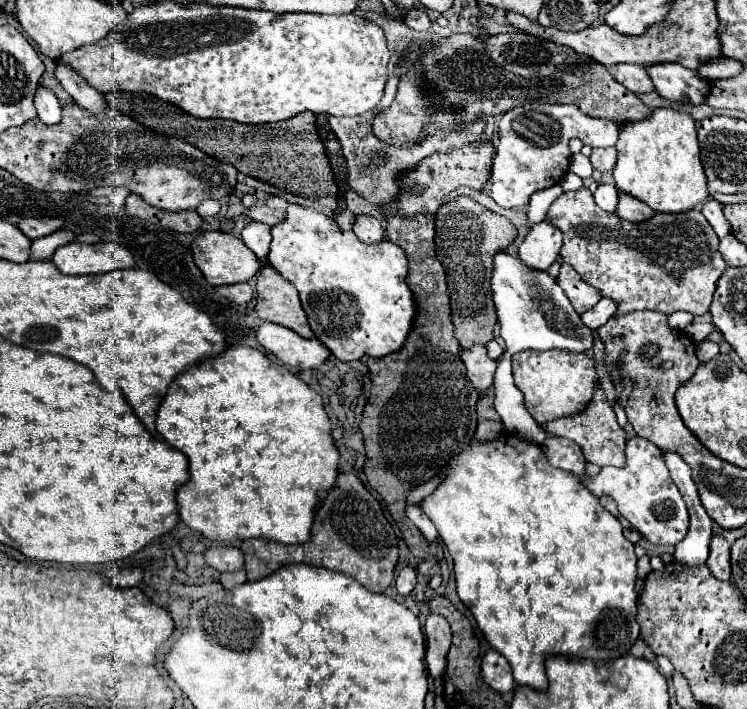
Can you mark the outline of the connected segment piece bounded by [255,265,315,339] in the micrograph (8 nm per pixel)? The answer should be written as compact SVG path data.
M269 265L263 267L257 277L255 311L263 321L273 321L291 327L305 339L315 337L307 323L307 315L301 307L297 289Z

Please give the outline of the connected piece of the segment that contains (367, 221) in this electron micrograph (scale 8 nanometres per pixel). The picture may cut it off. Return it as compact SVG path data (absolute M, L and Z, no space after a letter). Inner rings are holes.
M357 215L353 231L363 243L369 243L369 245L385 241L385 231L383 231L381 223L375 217L369 217L369 215Z

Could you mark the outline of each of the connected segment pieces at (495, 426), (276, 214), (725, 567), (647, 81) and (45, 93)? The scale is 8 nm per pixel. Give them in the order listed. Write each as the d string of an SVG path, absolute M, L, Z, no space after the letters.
M479 421L477 425L477 431L475 431L475 439L477 441L493 441L501 435L501 423L495 423L495 421Z
M259 205L259 207L251 207L247 209L245 213L251 221L259 221L259 223L265 223L269 227L281 223L281 217L285 217L285 211L283 209L269 209L265 205Z
M721 535L713 537L707 567L719 581L729 581L731 578L730 549L731 545L727 543L725 537Z
M629 63L617 65L615 67L615 81L637 95L655 91L655 85L653 85L651 77L647 75L647 69L641 69L639 65L629 65Z
M39 87L37 95L35 95L35 107L37 107L37 117L45 125L55 125L61 121L61 105L49 89Z

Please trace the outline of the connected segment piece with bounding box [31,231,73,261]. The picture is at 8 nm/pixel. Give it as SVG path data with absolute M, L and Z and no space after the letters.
M55 231L43 239L37 239L31 243L31 259L41 259L41 261L51 259L53 251L69 241L73 241L73 233L69 231Z

